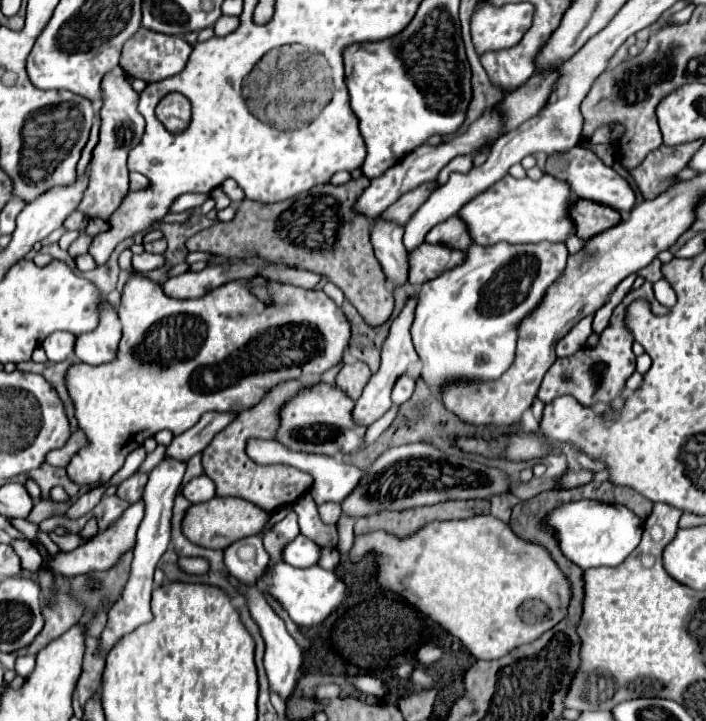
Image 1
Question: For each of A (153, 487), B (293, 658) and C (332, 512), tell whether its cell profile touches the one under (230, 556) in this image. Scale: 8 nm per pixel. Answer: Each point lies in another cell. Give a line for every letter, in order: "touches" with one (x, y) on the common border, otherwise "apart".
A: apart
B: touches (247, 583)
C: apart

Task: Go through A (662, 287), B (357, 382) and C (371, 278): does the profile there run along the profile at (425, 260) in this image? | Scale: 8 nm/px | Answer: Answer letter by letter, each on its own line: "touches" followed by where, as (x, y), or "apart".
A: apart
B: apart
C: apart

